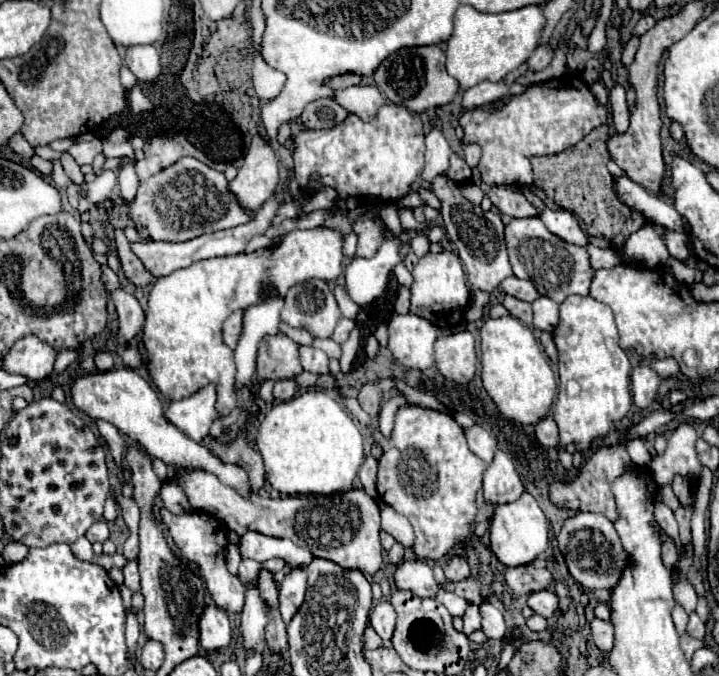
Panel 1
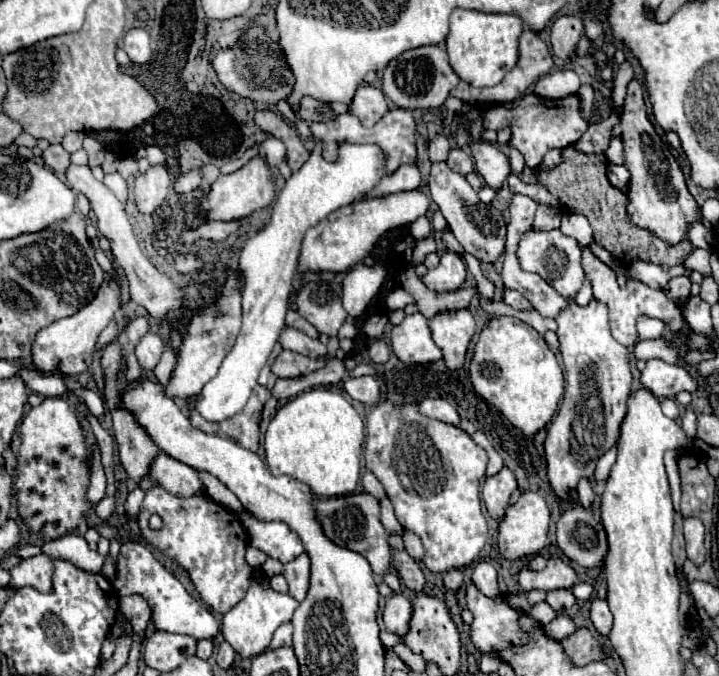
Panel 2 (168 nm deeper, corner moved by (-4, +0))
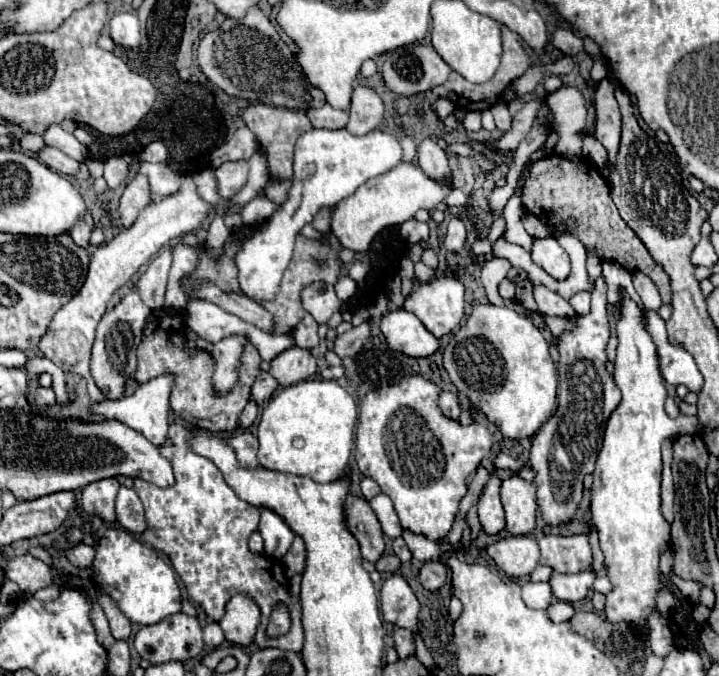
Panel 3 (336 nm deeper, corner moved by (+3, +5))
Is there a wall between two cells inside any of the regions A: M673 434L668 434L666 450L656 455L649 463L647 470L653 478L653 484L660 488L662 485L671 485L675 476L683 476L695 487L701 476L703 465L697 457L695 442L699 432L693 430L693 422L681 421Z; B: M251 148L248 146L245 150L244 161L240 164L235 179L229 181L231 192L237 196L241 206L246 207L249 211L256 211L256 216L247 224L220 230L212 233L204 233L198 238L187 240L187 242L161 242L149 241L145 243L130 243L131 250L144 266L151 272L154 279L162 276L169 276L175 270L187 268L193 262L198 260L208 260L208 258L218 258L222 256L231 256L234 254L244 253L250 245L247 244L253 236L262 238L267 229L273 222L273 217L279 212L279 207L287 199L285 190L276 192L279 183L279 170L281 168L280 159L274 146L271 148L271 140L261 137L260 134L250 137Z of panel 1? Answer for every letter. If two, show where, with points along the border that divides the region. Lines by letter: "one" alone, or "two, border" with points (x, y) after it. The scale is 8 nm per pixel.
A: one
B: two, border (275, 191), (265, 201), (255, 210)

